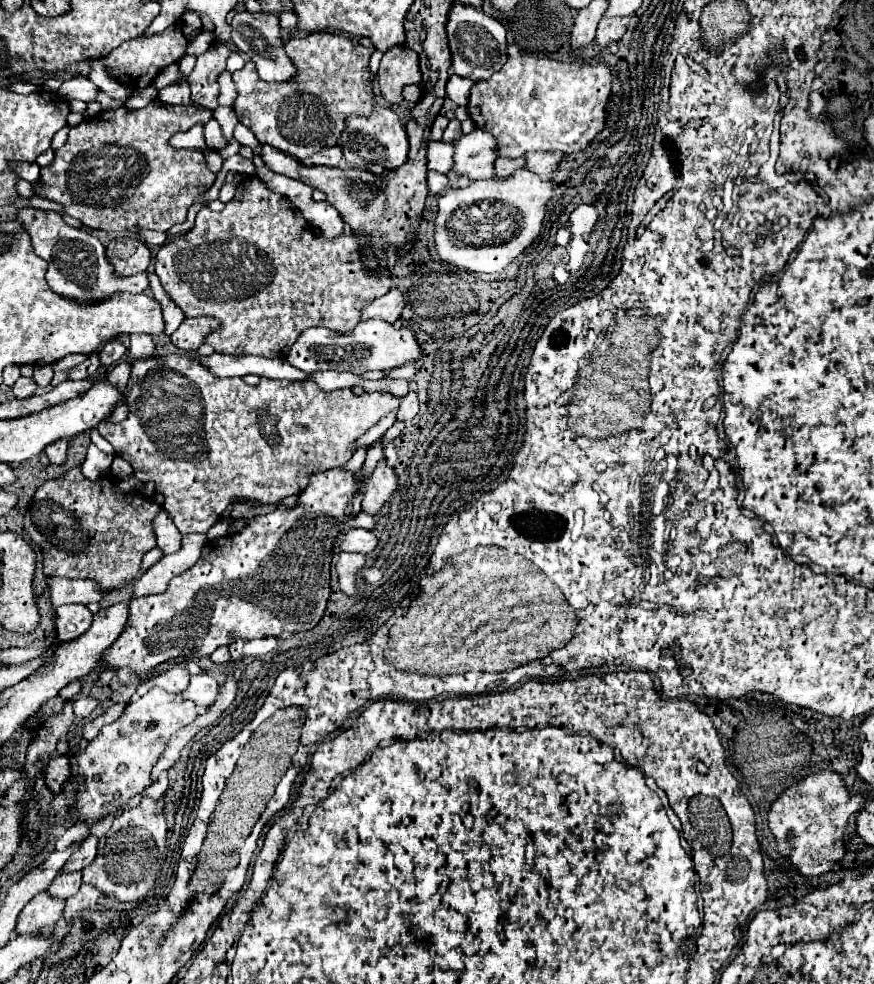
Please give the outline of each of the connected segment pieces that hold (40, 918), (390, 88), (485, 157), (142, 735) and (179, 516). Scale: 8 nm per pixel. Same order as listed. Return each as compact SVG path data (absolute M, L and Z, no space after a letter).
M42 892L26 904L22 910L22 916L18 918L16 934L40 934L46 930L52 930L52 926L62 918L66 900L52 898L48 892Z
M406 44L390 48L380 60L378 82L380 82L382 96L390 104L402 102L404 100L404 96L402 96L404 86L422 82L418 54L412 48L408 48Z
M476 128L454 142L454 172L468 174L472 180L488 180L496 176L494 162L498 158L498 146L490 132Z
M152 688L142 698L130 702L124 714L116 722L106 724L106 728L102 728L100 734L80 754L78 768L82 768L80 776L84 778L84 788L78 792L82 810L76 810L76 818L92 824L102 820L112 810L120 812L130 798L142 794L142 790L152 782L150 772L164 752L172 732L176 732L180 726L188 726L194 720L194 702L162 688Z
M170 354L164 358L148 358L148 360L138 360L132 366L132 374L130 374L130 382L126 386L126 404L130 406L130 416L124 422L102 422L98 426L98 432L114 446L116 456L124 458L126 462L130 462L130 466L134 468L134 476L140 482L154 482L156 492L166 496L164 502L164 510L170 514L170 518L174 520L176 528L180 530L180 534L206 534L222 516L222 512L228 508L228 504L232 502L240 502L240 500L252 500L252 502L260 502L266 506L278 506L284 498L288 496L298 496L306 484L308 478L316 472L324 472L330 468L340 468L344 466L356 448L356 440L366 434L382 416L386 416L390 410L400 406L400 398L394 398L390 394L380 394L380 392L364 392L364 394L354 394L350 388L340 388L340 390L332 390L326 392L322 388L318 388L312 380L304 380L304 382L290 382L290 380L270 380L270 378L260 378L260 382L256 386L248 386L242 378L216 378L212 376L202 364L198 364L196 360L188 360L182 354Z

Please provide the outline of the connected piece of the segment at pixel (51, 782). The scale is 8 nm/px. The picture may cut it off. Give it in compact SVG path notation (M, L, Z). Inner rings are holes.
M54 756L48 762L48 766L44 768L44 782L54 794L62 792L64 784L70 780L70 776L72 776L72 770L68 764L68 756Z

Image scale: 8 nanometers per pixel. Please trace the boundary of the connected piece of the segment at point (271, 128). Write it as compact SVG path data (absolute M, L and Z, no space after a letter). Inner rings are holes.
M318 32L306 38L288 40L286 52L298 68L298 76L290 84L262 82L250 62L246 62L240 72L232 74L238 88L234 110L238 120L258 136L260 144L268 144L296 160L304 160L338 142L346 116L366 116L372 112L376 94L368 62L374 48L358 46L346 36Z

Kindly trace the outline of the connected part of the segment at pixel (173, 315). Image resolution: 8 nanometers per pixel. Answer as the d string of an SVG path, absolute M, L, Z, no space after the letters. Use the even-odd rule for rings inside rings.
M148 272L148 280L150 280L150 288L154 292L154 298L162 304L162 310L164 310L164 328L166 328L166 336L172 336L178 326L182 324L182 320L186 318L182 314L182 310L166 296L162 284L160 284L160 278L154 274L154 272Z

